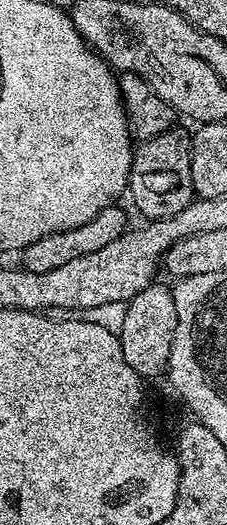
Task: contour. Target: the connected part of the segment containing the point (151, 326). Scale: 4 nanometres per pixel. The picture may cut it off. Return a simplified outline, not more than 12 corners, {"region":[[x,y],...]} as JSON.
{"region":[[161,283],[126,304],[122,355],[145,379],[167,374],[178,300]]}

